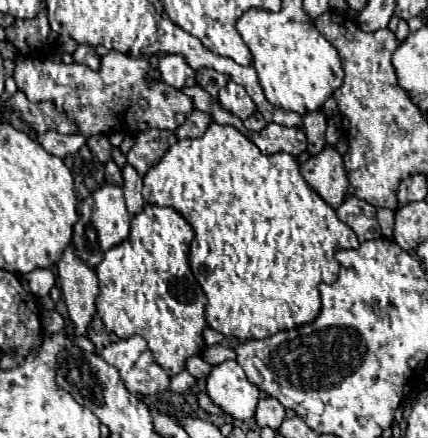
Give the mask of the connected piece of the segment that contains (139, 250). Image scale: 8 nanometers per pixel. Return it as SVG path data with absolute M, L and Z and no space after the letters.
M145 205L143 213L135 215L131 221L129 237L117 247L105 253L105 259L95 269L99 277L99 297L97 297L97 313L103 319L103 325L109 333L115 333L119 339L141 335L155 357L155 363L169 373L169 377L181 373L185 369L187 357L199 355L203 351L203 329L205 321L205 293L199 287L197 279L189 267L189 245L193 239L193 227L171 207Z

